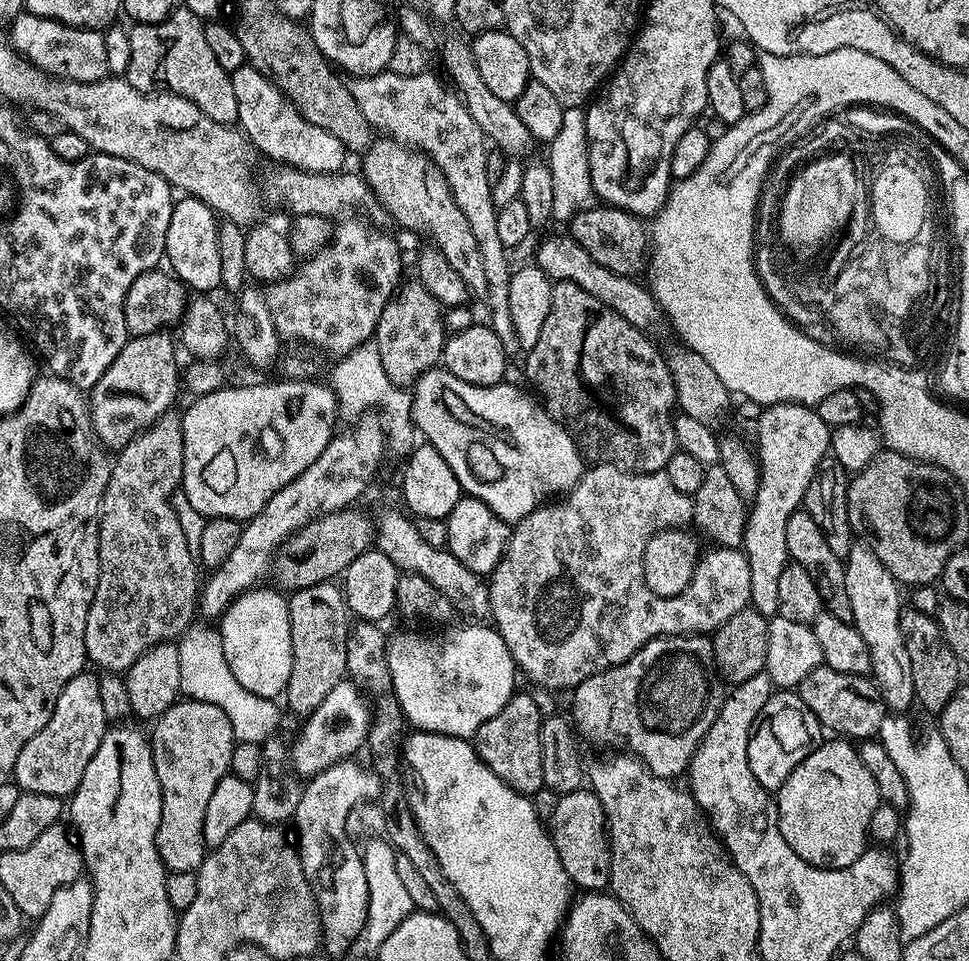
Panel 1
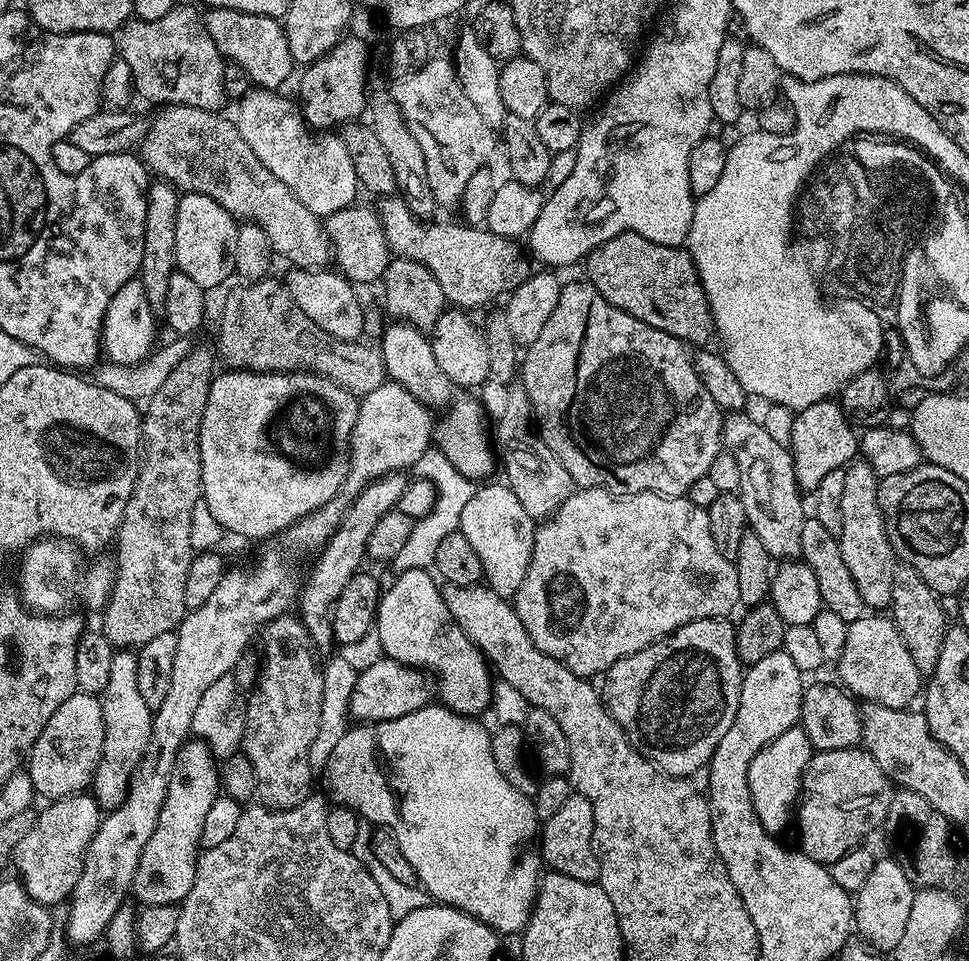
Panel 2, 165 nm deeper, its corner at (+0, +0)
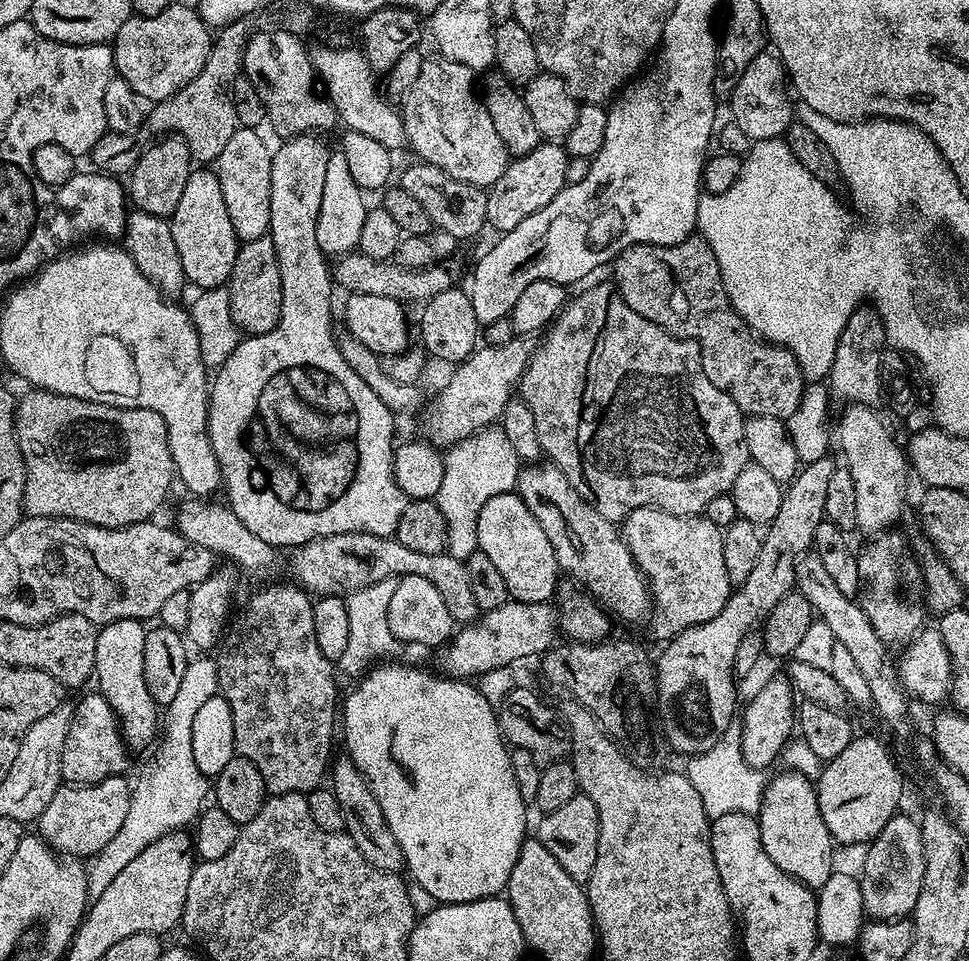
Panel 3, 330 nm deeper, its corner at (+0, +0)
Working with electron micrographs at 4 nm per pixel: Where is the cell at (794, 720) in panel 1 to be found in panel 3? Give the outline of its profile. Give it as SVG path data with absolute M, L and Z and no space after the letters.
M783 771L767 781L760 803L758 819L762 850L774 858L774 866L778 866L778 870L786 870L786 874L807 888L818 890L834 871L834 841L830 830L826 830L826 822L822 822L822 810L818 810L815 783L801 772Z

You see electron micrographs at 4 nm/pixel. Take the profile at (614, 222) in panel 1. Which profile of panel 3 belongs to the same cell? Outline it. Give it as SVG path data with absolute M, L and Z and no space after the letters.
M687 236L674 246L631 244L629 248L619 249L615 264L614 283L626 306L630 306L630 310L642 314L642 318L654 322L671 336L677 336L680 340L693 340L700 347L702 370L706 370L706 378L710 378L710 382L714 382L718 390L730 394L745 417L773 416L784 422L790 414L794 414L806 383L799 362L788 348L772 344L753 332L750 325L734 310L724 289L722 274L718 270L718 258L714 258L714 250L710 250L703 236Z

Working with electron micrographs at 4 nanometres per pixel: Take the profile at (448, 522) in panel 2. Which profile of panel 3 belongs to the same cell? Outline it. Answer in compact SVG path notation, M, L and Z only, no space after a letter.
M487 428L447 449L444 455L442 484L435 502L446 518L448 526L448 551L451 556L467 561L477 549L477 522L482 508L498 494L513 491L516 487L522 462L510 445L503 429Z

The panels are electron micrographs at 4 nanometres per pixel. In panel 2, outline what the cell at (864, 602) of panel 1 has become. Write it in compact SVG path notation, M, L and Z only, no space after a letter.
M856 462L846 471L846 482L842 482L842 530L839 534L840 549L854 582L858 585L858 594L862 594L865 605L872 610L884 610L891 605L892 587L894 586L894 570L898 557L892 550L892 543L886 530L884 515L878 502L880 480L875 470L867 462Z

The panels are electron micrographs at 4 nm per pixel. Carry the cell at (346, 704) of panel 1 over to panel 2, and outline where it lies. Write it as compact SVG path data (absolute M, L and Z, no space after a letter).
M382 658L374 662L374 666L366 666L355 679L348 696L348 708L356 722L402 718L402 714L414 714L414 710L422 710L434 700L433 681L421 669L396 660Z

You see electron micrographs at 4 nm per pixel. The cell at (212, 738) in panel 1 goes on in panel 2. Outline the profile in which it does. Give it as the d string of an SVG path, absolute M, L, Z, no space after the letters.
M199 738L189 739L180 747L174 770L170 774L170 786L166 798L162 802L162 810L158 814L158 826L154 826L154 834L146 842L146 850L142 850L142 858L138 862L138 870L132 879L131 895L137 896L141 905L175 904L179 905L190 894L190 886L194 886L196 873L196 859L201 854L200 839L202 838L202 825L210 806L214 806L216 797L221 795L220 770L218 761L213 756L208 745Z

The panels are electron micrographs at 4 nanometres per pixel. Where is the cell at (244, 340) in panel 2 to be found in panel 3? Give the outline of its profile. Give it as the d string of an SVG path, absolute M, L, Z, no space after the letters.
M271 235L245 240L237 247L232 279L226 287L230 298L230 314L241 333L257 336L274 330L282 314L282 278Z

